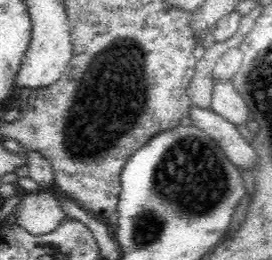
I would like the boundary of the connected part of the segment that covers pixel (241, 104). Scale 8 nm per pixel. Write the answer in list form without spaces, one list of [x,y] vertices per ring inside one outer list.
[[[217,80],[213,84],[211,109],[229,123],[239,125],[249,120],[249,110],[232,80]]]

